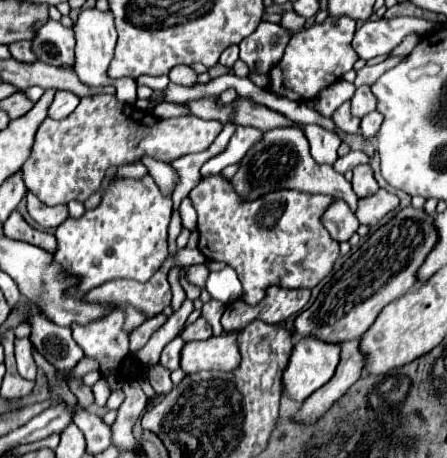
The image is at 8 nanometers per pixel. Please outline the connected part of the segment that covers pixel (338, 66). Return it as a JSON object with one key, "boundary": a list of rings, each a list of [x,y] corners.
{"boundary":[[[328,17],[324,23],[312,23],[304,31],[298,31],[290,39],[280,63],[270,71],[268,91],[298,103],[318,97],[320,91],[340,81],[344,73],[348,73],[358,61],[358,55],[352,49],[354,33],[356,33],[356,21],[350,17],[342,17],[338,19],[338,23]]]}

